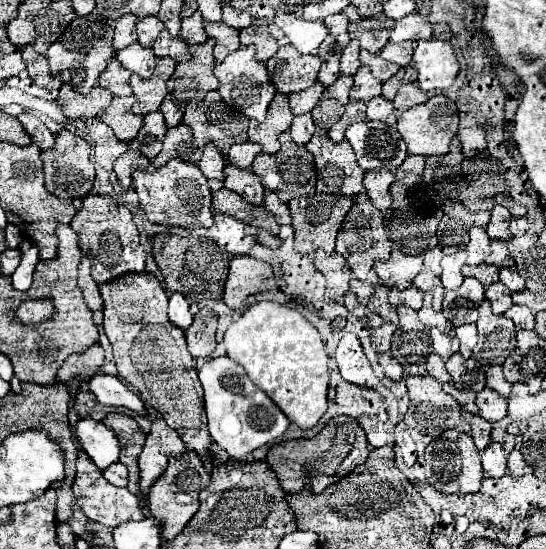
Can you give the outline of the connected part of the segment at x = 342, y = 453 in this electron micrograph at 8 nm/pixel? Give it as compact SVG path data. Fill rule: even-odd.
M336 416L314 438L300 438L274 444L268 450L266 462L276 472L284 492L292 494L310 488L312 492L318 494L326 486L338 482L348 472L352 472L358 464L364 464L366 456L368 456L368 442L360 424L350 416Z

